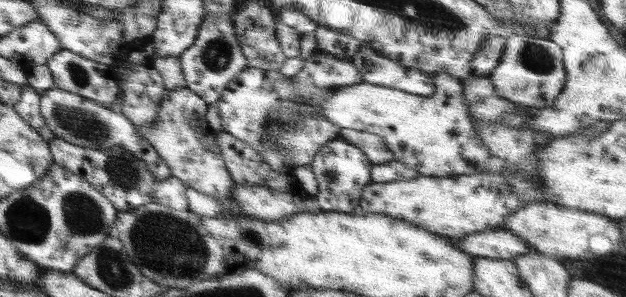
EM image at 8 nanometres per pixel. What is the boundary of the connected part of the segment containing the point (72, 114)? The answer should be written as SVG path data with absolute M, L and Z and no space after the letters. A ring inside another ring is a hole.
M57 87L47 90L40 97L39 110L41 110L41 116L47 124L47 128L53 132L54 136L69 142L69 144L91 148L91 150L101 150L101 152L111 150L111 148L121 148L121 150L129 152L131 156L135 156L137 160L141 160L155 180L167 180L172 176L169 166L161 159L153 145L139 135L135 125L121 112L111 110L90 98L83 98L81 95Z

